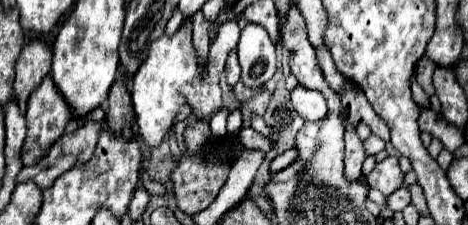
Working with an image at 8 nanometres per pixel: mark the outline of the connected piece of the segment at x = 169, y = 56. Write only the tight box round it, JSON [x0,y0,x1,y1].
[130,19,240,149]

